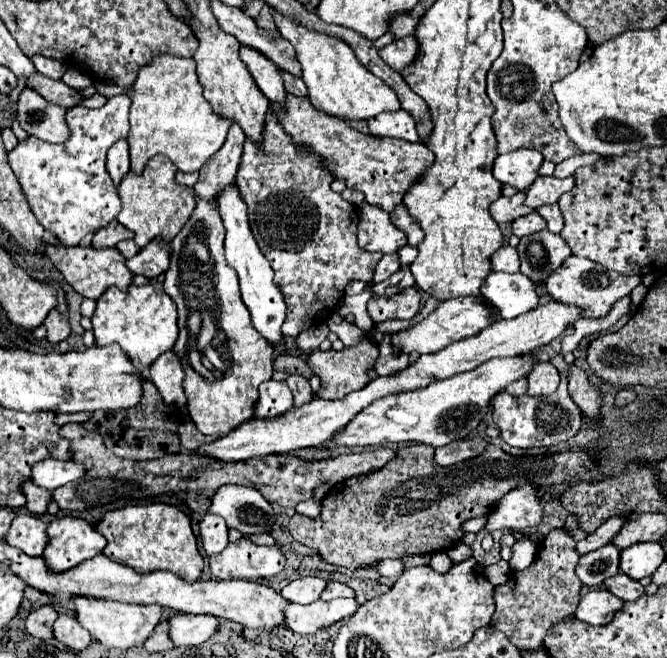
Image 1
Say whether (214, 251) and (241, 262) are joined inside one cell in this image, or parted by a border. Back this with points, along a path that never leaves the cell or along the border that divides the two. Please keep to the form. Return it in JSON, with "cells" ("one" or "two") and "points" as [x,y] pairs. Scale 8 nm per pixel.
{"cells":"two","points":[[216,200],[225,228],[226,260],[236,271],[239,278],[242,300],[250,311],[254,328],[266,338]]}

